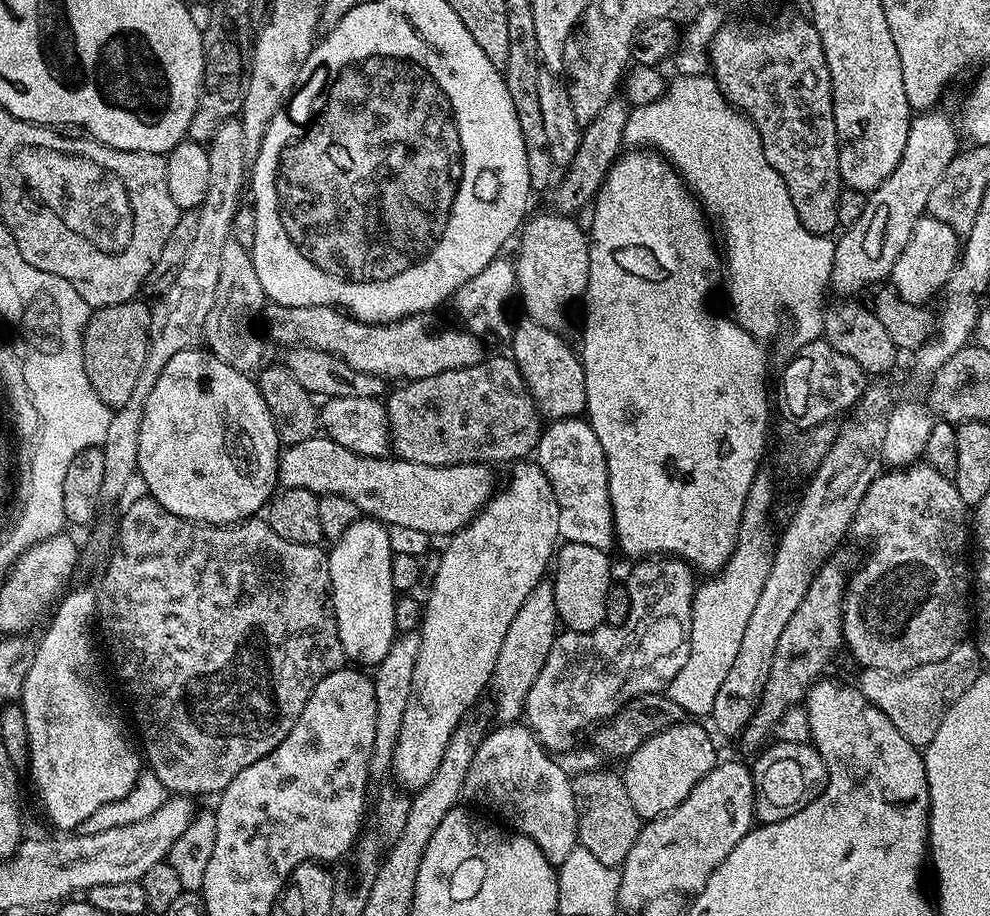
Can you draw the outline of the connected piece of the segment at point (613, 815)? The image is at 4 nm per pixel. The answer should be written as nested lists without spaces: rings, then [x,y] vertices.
[[[597,770],[571,777],[578,818],[579,847],[590,850],[598,862],[605,866],[619,869],[623,865],[626,854],[630,854],[634,842],[638,842],[638,834],[642,821],[638,810],[630,802],[630,794],[626,794],[623,775]]]

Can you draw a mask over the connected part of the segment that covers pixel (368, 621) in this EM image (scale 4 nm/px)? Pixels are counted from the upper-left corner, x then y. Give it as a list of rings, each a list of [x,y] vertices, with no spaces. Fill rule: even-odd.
[[[357,518],[346,534],[335,540],[328,552],[332,583],[330,599],[342,650],[353,665],[368,670],[375,669],[382,658],[386,658],[398,635],[394,626],[398,593],[390,582],[390,562],[394,553],[388,534],[389,529],[379,520]]]

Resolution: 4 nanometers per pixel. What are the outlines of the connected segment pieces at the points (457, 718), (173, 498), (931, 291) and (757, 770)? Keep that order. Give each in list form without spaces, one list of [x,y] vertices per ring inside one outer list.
[[[535,462],[513,463],[510,471],[504,489],[493,491],[492,497],[472,517],[472,521],[445,543],[449,544],[440,556],[428,601],[425,599],[422,604],[424,618],[418,629],[422,646],[418,650],[418,663],[414,665],[410,702],[406,702],[402,730],[398,730],[391,769],[396,774],[395,783],[405,790],[426,786],[426,782],[434,778],[434,770],[438,770],[438,762],[442,762],[442,754],[446,754],[450,734],[454,734],[457,726],[471,713],[468,711],[475,706],[476,699],[489,687],[494,662],[498,662],[498,650],[502,650],[502,638],[506,638],[514,614],[518,614],[530,590],[545,579],[554,560],[560,535],[558,498],[554,498],[550,478],[546,478]]]
[[[200,348],[174,354],[174,358],[166,362],[166,370],[162,370],[158,382],[154,382],[154,390],[150,390],[142,410],[142,430],[138,434],[138,476],[148,487],[145,488],[147,495],[170,510],[170,514],[178,514],[184,520],[194,520],[197,524],[239,524],[241,520],[255,517],[259,513],[256,511],[259,508],[261,511],[277,491],[281,451],[282,445],[274,430],[270,410],[266,410],[266,402],[262,402],[259,383],[249,373],[234,370],[233,366],[226,365],[211,352]]]
[[[927,214],[920,216],[914,226],[914,234],[910,234],[910,242],[906,242],[906,250],[902,250],[902,254],[898,254],[898,262],[894,262],[891,287],[911,304],[924,306],[929,303],[927,300],[935,301],[943,292],[944,283],[950,278],[961,251],[961,237],[950,230],[946,222],[938,222],[938,218]]]
[[[772,742],[756,758],[756,764],[753,763],[751,769],[757,794],[755,819],[760,824],[782,822],[782,818],[798,814],[798,810],[810,806],[814,798],[824,793],[828,781],[828,768],[811,743]]]

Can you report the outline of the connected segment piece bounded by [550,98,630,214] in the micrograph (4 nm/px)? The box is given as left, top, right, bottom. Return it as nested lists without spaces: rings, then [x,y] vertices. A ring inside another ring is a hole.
[[[614,98],[606,102],[604,109],[598,110],[598,118],[594,118],[594,122],[583,125],[578,154],[574,156],[574,162],[563,169],[562,175],[555,181],[550,192],[551,207],[555,211],[561,214],[577,214],[576,212],[582,211],[584,207],[587,209],[595,201],[596,193],[603,186],[606,174],[625,147],[624,131],[626,131],[629,111],[630,104],[627,99]]]

